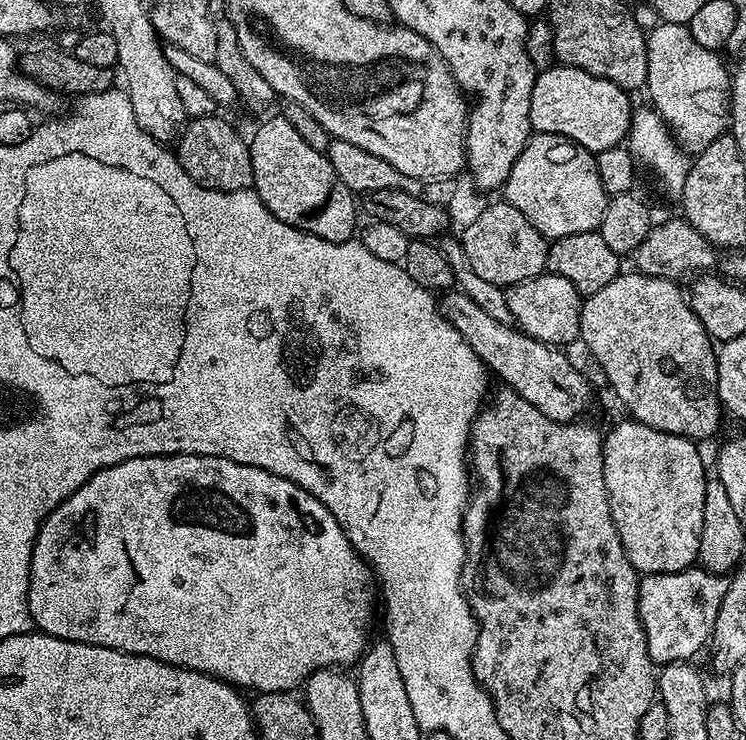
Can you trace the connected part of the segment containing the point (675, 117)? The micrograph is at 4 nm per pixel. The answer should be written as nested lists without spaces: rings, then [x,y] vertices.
[[[657,23],[653,32],[647,33],[648,42],[648,82],[646,93],[650,104],[656,109],[661,119],[665,121],[673,139],[682,147],[684,152],[695,154],[706,150],[714,138],[725,135],[730,124],[730,72],[724,69],[720,61],[719,51],[711,52],[706,46],[698,46],[683,24]]]

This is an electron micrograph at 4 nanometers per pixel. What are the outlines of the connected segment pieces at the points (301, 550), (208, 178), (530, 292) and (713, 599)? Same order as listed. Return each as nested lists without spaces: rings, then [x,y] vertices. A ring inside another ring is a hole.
[[[178,454],[177,456],[139,456],[130,458],[121,464],[115,464],[109,468],[98,470],[86,481],[70,498],[66,498],[52,511],[40,526],[40,533],[36,535],[36,545],[32,551],[32,573],[30,574],[30,586],[28,587],[28,605],[32,615],[32,623],[47,636],[57,636],[63,640],[73,640],[83,644],[97,644],[113,648],[119,652],[129,652],[135,656],[149,656],[160,660],[164,664],[173,664],[179,668],[189,668],[195,672],[201,672],[207,676],[216,676],[219,680],[225,680],[237,689],[253,688],[253,693],[261,692],[292,692],[299,689],[307,681],[323,668],[336,668],[337,666],[355,665],[369,647],[368,627],[372,624],[372,611],[378,608],[378,584],[374,579],[371,564],[364,557],[356,553],[356,547],[348,541],[348,535],[342,530],[340,523],[330,514],[330,510],[314,494],[300,488],[294,482],[282,478],[278,474],[270,474],[270,470],[262,470],[258,466],[246,466],[242,462],[234,462],[230,458],[221,456],[195,456],[194,454]]]
[[[219,115],[198,116],[185,123],[178,139],[175,141],[174,155],[180,164],[203,188],[213,188],[219,192],[237,192],[243,188],[252,188],[253,162],[250,158],[247,141],[224,120],[219,120]]]
[[[545,274],[526,282],[518,282],[507,289],[510,314],[516,319],[515,327],[544,344],[567,346],[580,339],[580,291],[561,276]]]
[[[693,566],[685,572],[641,575],[638,610],[640,621],[644,624],[648,656],[653,665],[691,661],[691,656],[711,641],[722,598],[726,598],[728,582],[727,575],[717,574],[704,566]]]

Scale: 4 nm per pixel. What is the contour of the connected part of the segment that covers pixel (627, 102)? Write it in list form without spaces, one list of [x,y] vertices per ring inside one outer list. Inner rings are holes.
[[[553,66],[545,68],[537,75],[534,82],[534,94],[530,94],[530,122],[533,133],[553,132],[581,144],[590,153],[621,147],[625,143],[631,126],[634,109],[633,97],[624,89],[610,82],[606,78],[598,78],[586,70],[569,68],[567,66]]]

